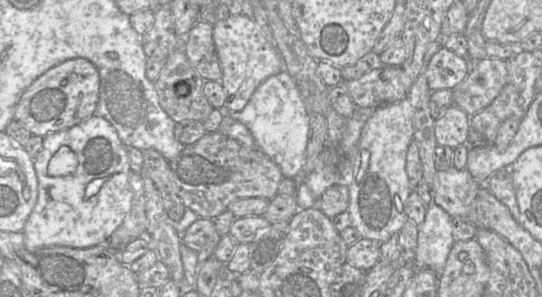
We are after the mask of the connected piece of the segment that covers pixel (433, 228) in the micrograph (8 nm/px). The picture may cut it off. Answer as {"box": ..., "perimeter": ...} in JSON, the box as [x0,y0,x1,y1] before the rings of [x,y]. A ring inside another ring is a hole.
{"box":[414,203,454,277],"perimeter":[[[431,203],[427,206],[425,220],[419,226],[418,245],[414,259],[416,269],[428,268],[440,277],[454,243],[452,217],[441,206]]]}

